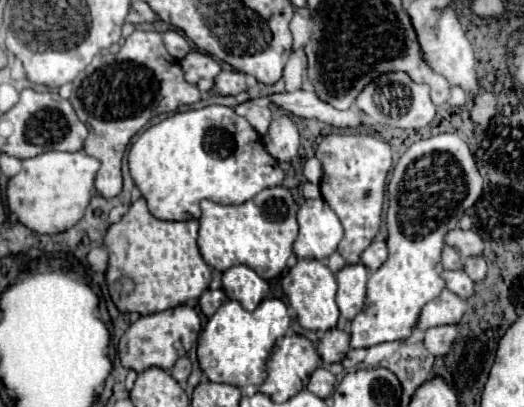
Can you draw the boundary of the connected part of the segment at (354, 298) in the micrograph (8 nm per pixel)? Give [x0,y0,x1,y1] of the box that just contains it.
[336,262,368,320]

